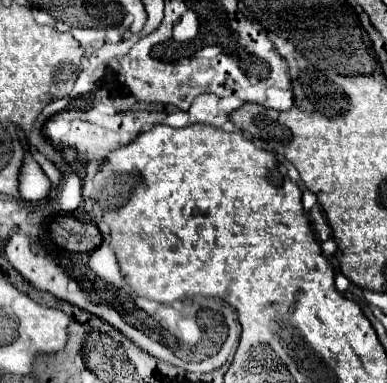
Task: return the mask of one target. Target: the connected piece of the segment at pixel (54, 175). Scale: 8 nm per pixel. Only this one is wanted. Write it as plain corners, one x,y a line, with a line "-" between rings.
41,157
41,161
39,161
39,163
41,163
43,173
51,179
51,183
55,183
55,185
57,185
57,183
59,183
59,179
61,179
61,173
55,169
55,165
53,165
51,161
47,161
45,157

